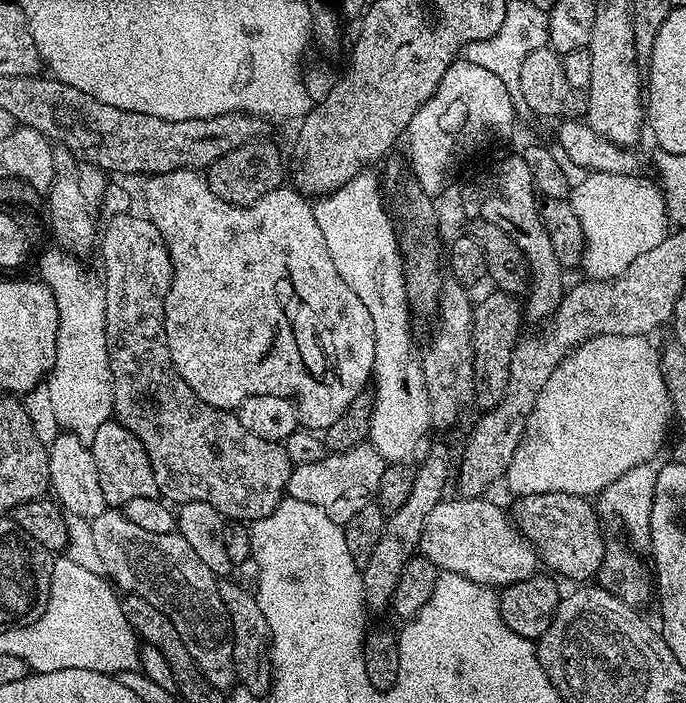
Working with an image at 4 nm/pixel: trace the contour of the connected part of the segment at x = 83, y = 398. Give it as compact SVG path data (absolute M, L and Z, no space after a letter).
M63 251L44 252L40 256L39 279L52 293L58 302L58 338L56 339L56 364L47 377L48 404L56 415L56 420L65 428L65 433L85 442L91 441L94 430L107 420L113 419L112 411L112 375L108 365L106 350L106 314L104 313L104 285L97 279L91 280L88 272L76 261L77 257Z

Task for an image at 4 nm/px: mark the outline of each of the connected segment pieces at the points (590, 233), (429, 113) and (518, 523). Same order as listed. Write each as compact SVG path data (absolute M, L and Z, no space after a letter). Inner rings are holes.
M592 172L577 185L573 185L568 201L579 222L582 223L584 236L584 258L582 270L591 280L612 280L621 276L638 257L658 246L668 235L667 226L670 219L667 214L666 201L661 187L647 184L640 174L624 173L610 175L609 172Z
M467 58L453 60L438 90L408 123L408 156L412 159L412 172L420 183L417 184L419 191L436 198L463 160L470 159L495 140L506 139L515 130L516 112L518 108L512 102L510 91L493 71Z
M538 492L521 496L515 502L515 527L536 547L545 569L553 568L548 570L561 572L568 580L576 580L572 582L588 582L591 576L592 579L599 577L606 535L600 529L601 513L591 499L571 496L568 492Z

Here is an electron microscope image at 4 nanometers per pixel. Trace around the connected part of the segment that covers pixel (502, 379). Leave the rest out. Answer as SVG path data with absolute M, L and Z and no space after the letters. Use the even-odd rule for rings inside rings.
M511 291L492 292L484 296L474 308L472 337L474 338L474 378L476 391L474 404L477 409L487 410L498 406L506 386L510 386L510 358L514 358L516 344L522 335L520 323L526 320L522 304ZM521 312L521 313L520 313Z

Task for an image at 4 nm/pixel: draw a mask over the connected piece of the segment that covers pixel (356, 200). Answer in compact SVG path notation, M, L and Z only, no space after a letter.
M361 170L359 173L357 173L355 178L353 178L350 182L346 182L345 184L343 184L343 186L339 188L338 190L334 190L331 194L327 196L319 197L319 199L317 199L315 203L312 204L312 209L314 210L314 218L318 218L318 226L322 230L322 238L324 239L324 241L326 242L326 246L330 250L330 258L334 258L334 266L338 266L338 274L342 274L342 278L346 282L346 286L350 286L350 290L354 290L354 294L358 294L358 298L362 298L362 306L366 306L366 310L370 310L370 318L374 318L374 342L376 343L377 353L384 354L384 352L392 351L393 354L396 356L406 355L408 352L408 347L410 347L412 344L412 336L411 336L412 324L410 321L408 321L408 316L410 317L410 309L408 306L408 290L406 286L404 285L404 258L400 251L400 241L398 239L397 225L396 225L396 228L394 225L392 225L393 217L390 215L390 212L389 212L390 217L388 217L388 212L386 209L384 209L384 196L382 193L380 193L380 184L378 181L376 181L375 174L372 173L372 170Z

